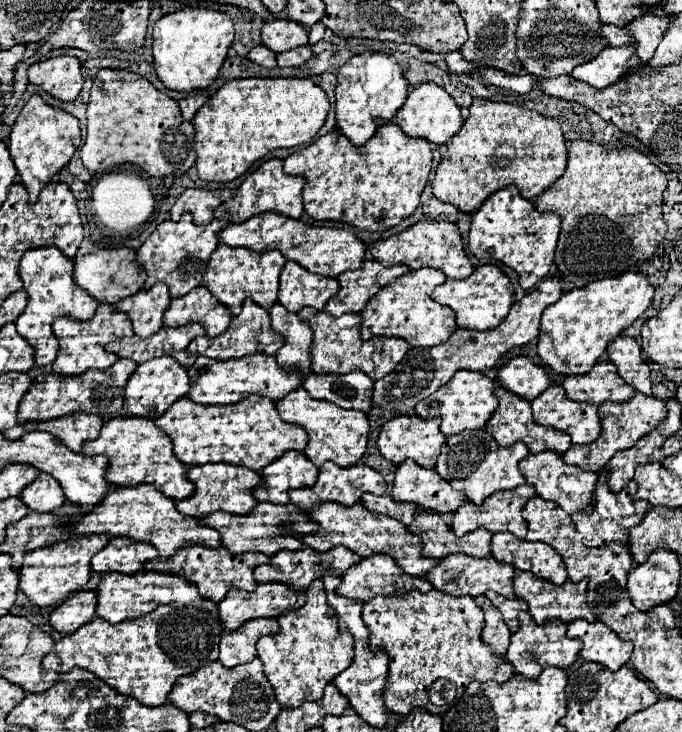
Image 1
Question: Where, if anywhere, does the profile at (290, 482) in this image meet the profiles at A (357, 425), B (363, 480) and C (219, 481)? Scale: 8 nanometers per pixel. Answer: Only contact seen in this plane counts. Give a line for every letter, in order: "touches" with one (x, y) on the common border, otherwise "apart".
A: touches (310, 459)
B: touches (303, 486)
C: touches (256, 486)

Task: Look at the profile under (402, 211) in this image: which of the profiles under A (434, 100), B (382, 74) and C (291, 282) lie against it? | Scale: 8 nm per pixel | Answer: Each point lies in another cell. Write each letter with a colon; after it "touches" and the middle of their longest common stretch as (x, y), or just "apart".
A: touches (410, 136)
B: touches (367, 140)
C: apart

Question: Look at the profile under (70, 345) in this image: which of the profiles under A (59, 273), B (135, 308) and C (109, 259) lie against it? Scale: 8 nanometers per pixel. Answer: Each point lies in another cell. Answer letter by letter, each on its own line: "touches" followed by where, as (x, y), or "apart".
A: touches (71, 317)
B: touches (128, 316)
C: touches (106, 302)

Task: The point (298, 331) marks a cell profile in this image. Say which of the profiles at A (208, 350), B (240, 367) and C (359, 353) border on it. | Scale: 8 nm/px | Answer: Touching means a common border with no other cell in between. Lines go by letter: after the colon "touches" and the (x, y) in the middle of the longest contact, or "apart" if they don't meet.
A: touches (269, 319)
B: touches (287, 368)
C: touches (311, 340)

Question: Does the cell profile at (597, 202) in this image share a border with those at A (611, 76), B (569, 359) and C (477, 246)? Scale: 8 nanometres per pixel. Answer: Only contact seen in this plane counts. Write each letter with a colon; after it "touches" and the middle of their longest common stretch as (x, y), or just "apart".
A: apart
B: touches (605, 277)
C: touches (560, 225)

